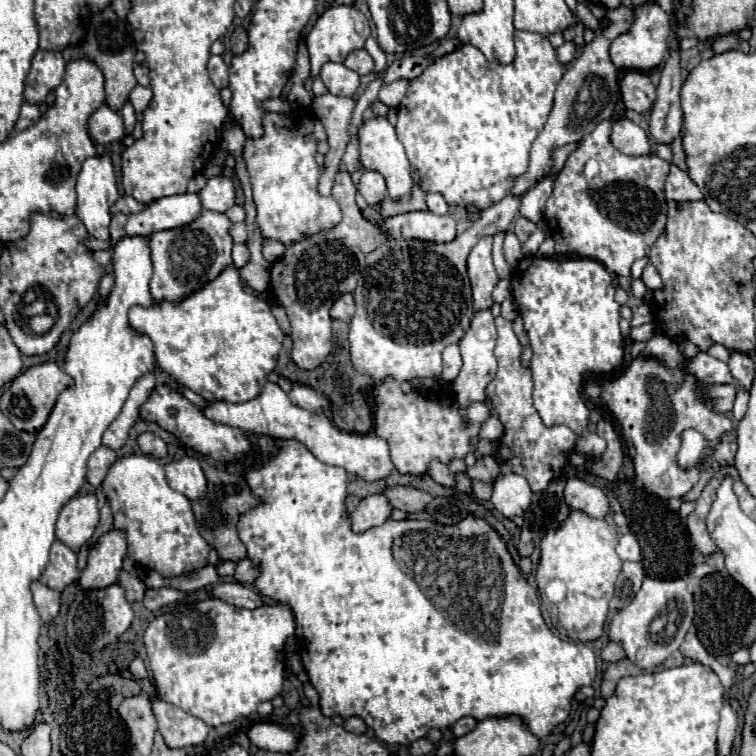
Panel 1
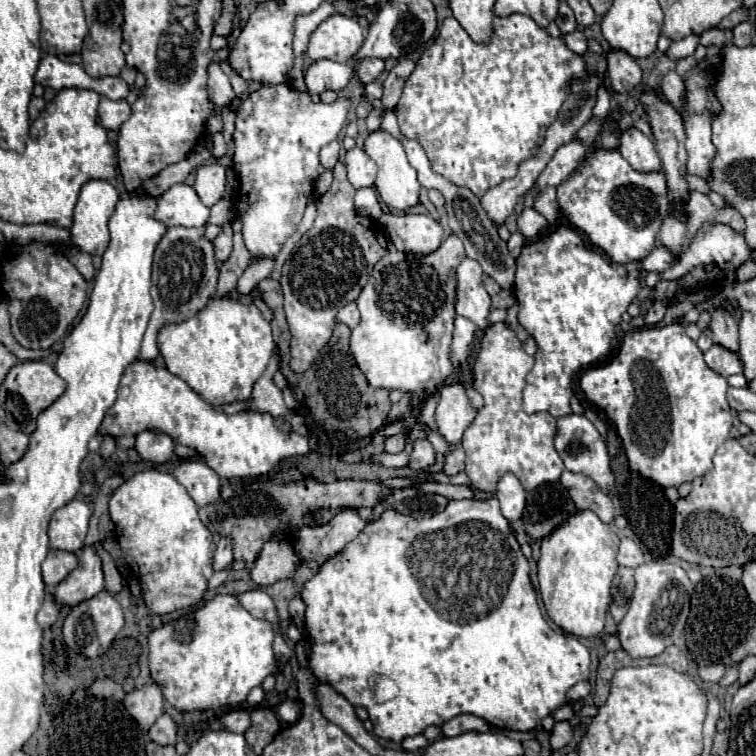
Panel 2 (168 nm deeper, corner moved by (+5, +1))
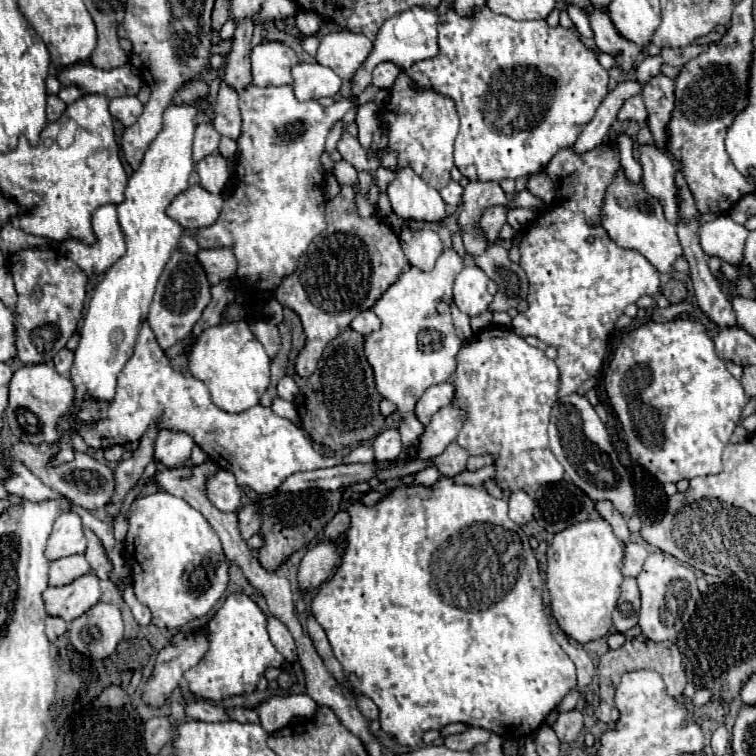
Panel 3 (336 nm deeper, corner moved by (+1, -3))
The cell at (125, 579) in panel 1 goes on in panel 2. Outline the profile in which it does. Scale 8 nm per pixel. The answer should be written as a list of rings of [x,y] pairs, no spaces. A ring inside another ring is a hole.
[[[95,543],[95,551],[97,551],[97,555],[99,555],[99,557],[101,557],[101,561],[103,561],[105,589],[107,589],[109,593],[117,593],[117,591],[121,591],[121,589],[123,589],[121,575],[119,575],[119,571],[117,571],[117,567],[115,567],[115,563],[113,563],[111,555],[103,549],[103,545],[101,545],[101,543]]]

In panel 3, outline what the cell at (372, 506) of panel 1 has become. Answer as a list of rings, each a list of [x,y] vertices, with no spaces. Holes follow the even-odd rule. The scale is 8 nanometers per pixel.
[[[319,541],[301,559],[299,585],[301,589],[317,589],[325,583],[339,561],[339,545],[335,541]]]

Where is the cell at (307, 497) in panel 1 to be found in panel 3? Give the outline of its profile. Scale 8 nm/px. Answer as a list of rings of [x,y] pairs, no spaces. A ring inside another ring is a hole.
[[[441,477],[441,481],[439,481],[435,487],[431,487],[431,489],[429,489],[429,487],[399,487],[399,489],[395,489],[395,491],[391,491],[391,493],[389,493],[383,501],[379,501],[375,507],[365,507],[365,505],[359,503],[359,513],[351,513],[349,543],[347,543],[347,547],[345,547],[345,551],[343,551],[343,555],[341,555],[341,563],[339,563],[335,575],[319,587],[317,595],[315,595],[313,601],[311,601],[311,613],[315,615],[315,619],[319,621],[319,625],[325,629],[325,633],[327,633],[327,637],[329,637],[329,643],[331,643],[331,647],[333,647],[333,653],[335,653],[337,661],[343,665],[343,675],[345,675],[349,687],[353,689],[353,693],[367,695],[367,697],[379,707],[381,729],[383,729],[385,733],[391,733],[401,745],[415,747],[415,743],[417,743],[417,745],[421,743],[423,733],[427,733],[427,731],[439,731],[441,727],[451,725],[451,723],[465,723],[465,725],[469,725],[469,727],[483,727],[483,729],[487,729],[487,731],[491,731],[491,733],[495,733],[495,735],[501,735],[503,739],[527,737],[527,735],[533,735],[533,733],[539,729],[539,725],[545,721],[545,717],[563,701],[563,697],[565,697],[569,691],[575,689],[575,663],[569,659],[569,655],[563,651],[563,647],[553,639],[551,625],[549,625],[549,617],[547,617],[545,605],[543,605],[543,579],[541,579],[541,575],[539,575],[539,567],[537,567],[537,559],[535,559],[535,555],[533,555],[533,549],[529,547],[529,539],[527,539],[527,535],[523,533],[523,529],[521,529],[517,523],[513,523],[513,521],[509,519],[509,515],[507,515],[507,501],[491,497],[491,495],[485,491],[485,487],[455,485],[451,479]],[[427,537],[431,539],[433,549],[423,549],[423,541],[425,541]],[[495,541],[497,541],[497,545],[495,545]],[[447,543],[449,543],[449,551],[443,551],[441,545],[447,545]],[[495,551],[497,551],[497,553],[495,553]],[[445,555],[449,555],[449,557],[445,557]],[[435,567],[437,567],[437,569],[435,569]],[[493,585],[495,585],[495,587],[493,587]]]

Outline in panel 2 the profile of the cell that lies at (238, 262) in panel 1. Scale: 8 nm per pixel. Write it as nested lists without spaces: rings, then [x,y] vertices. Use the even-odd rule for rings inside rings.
[[[229,223],[221,225],[221,233],[213,239],[213,247],[215,247],[215,261],[217,263],[223,263],[231,255],[231,251],[233,251],[233,231],[231,231]]]

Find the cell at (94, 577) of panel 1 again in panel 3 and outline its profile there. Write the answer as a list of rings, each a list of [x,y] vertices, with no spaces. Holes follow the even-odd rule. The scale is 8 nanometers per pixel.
[[[85,573],[69,585],[47,587],[43,599],[49,615],[61,617],[69,623],[81,617],[89,607],[93,607],[101,599],[99,577],[95,573]]]

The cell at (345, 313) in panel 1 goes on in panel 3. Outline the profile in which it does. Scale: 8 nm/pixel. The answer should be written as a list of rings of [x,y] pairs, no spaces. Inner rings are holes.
[[[361,311],[353,321],[351,321],[351,329],[355,329],[361,335],[369,335],[371,331],[379,329],[379,319],[373,311]]]

